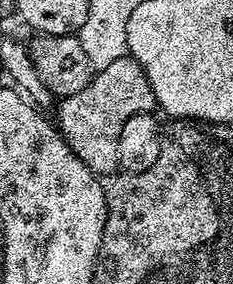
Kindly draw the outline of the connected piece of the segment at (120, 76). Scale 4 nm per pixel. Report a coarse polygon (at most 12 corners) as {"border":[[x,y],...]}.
{"border":[[129,57],[57,100],[64,141],[99,177],[119,170],[120,129],[155,110]]}

